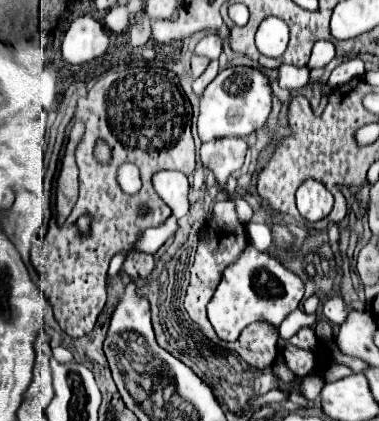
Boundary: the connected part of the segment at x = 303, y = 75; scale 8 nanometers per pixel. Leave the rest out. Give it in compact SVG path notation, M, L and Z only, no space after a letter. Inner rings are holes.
M287 64L279 66L278 83L284 89L291 89L291 86L303 88L307 84L317 84L315 80L311 80L310 69L307 66L297 68L297 66L287 66Z

